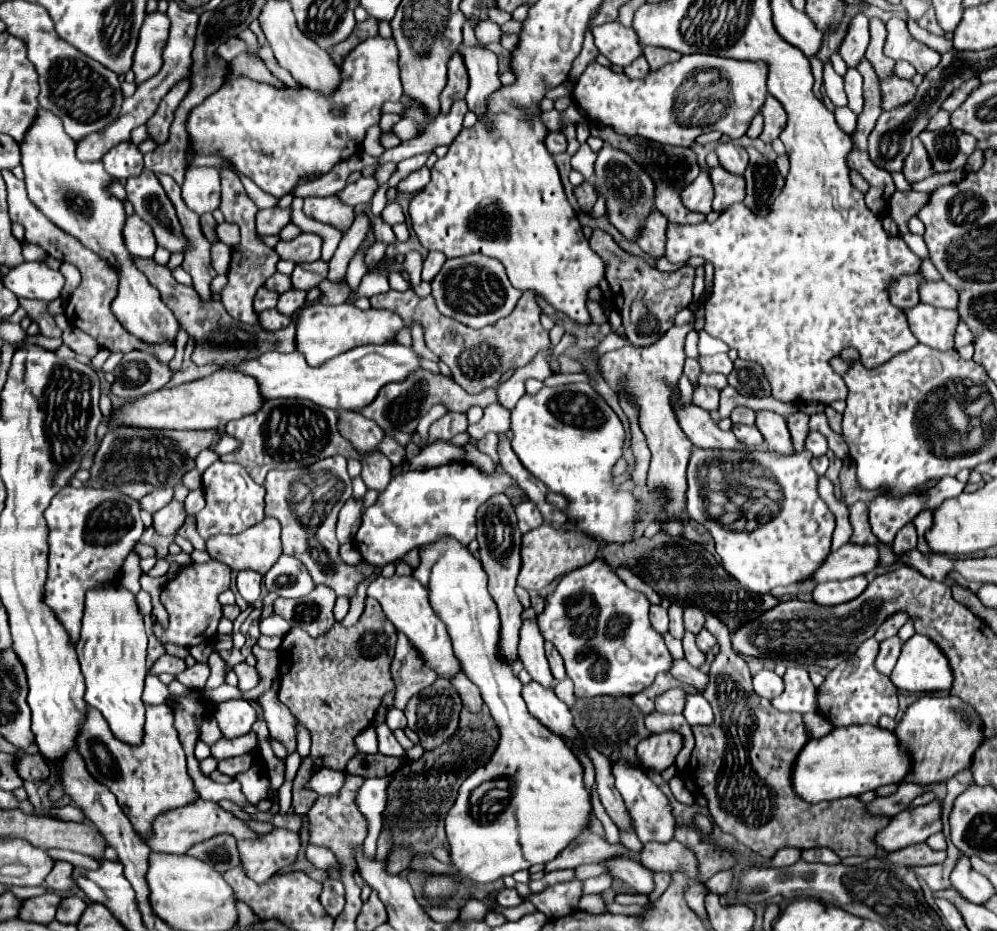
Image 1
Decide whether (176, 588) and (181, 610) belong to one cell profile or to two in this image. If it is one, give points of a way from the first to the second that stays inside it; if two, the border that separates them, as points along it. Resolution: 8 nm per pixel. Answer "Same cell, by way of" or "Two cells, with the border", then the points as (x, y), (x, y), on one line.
Same cell, by way of (184, 610)

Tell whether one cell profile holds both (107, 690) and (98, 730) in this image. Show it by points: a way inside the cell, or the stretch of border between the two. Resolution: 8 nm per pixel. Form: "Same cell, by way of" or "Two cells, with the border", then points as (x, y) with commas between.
Two cells, with the border (88, 707), (97, 709), (103, 715), (105, 721), (109, 724), (111, 733), (119, 741), (130, 746), (139, 746), (144, 737), (146, 706)

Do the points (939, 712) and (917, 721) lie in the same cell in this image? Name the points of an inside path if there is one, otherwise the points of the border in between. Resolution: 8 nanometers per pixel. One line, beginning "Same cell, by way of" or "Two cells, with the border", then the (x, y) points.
Same cell, by way of (927, 715)

